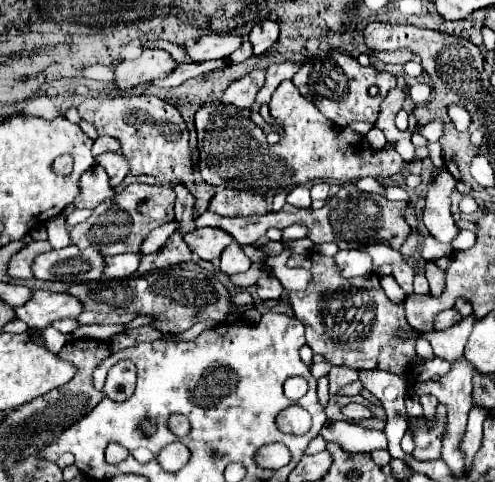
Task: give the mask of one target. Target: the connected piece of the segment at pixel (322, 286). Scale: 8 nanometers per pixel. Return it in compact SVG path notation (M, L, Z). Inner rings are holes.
M306 251L302 254L292 254L288 259L287 266L290 268L304 267L310 269L314 273L314 281L310 291L290 291L288 299L290 305L294 309L294 315L300 323L304 323L306 327L306 345L316 353L322 355L328 363L332 365L340 365L340 367L348 367L354 371L362 371L362 369L384 369L396 375L408 375L410 369L410 361L414 359L414 343L418 337L418 331L414 331L412 327L408 327L406 317L404 317L404 307L402 305L394 305L386 295L384 289L380 287L380 277L376 273L370 275L362 275L362 277L352 277L346 279L340 275L338 267L334 267L334 259L332 257L324 257L318 251ZM398 329L410 329L414 333L412 339L402 341L396 339L396 331Z

